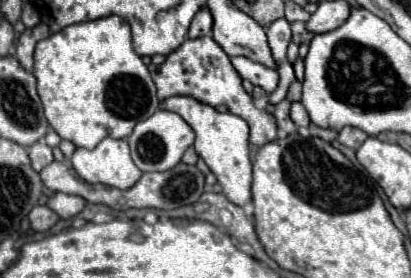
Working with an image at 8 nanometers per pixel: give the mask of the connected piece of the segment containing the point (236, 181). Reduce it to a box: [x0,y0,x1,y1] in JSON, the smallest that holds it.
[159,96,251,206]

